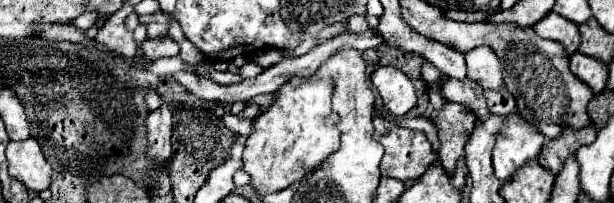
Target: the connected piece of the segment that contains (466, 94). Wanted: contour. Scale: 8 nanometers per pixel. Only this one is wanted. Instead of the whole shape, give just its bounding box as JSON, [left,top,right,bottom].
[441,76,489,118]

